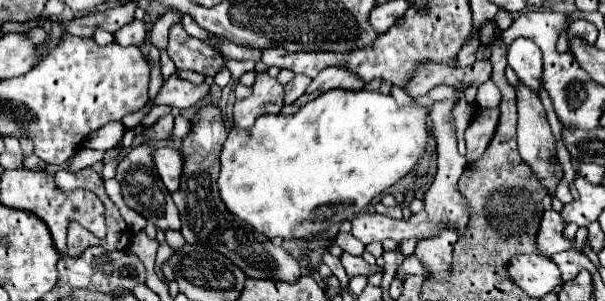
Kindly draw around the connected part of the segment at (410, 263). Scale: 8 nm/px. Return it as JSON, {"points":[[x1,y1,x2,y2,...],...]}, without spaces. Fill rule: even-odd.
{"points":[[411,255,411,257,407,257,405,261,403,261,403,265,397,269,397,275,403,281,406,277,411,275,423,275,423,267,417,263,417,259,415,259,415,255]]}

